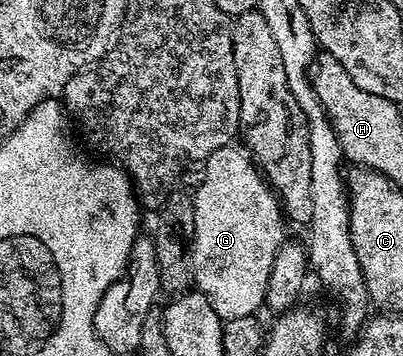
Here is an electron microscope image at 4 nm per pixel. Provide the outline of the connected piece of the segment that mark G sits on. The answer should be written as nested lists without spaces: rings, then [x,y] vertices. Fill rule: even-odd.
[[[233,143],[222,147],[218,151],[214,151],[214,155],[210,155],[208,160],[203,162],[204,178],[201,179],[200,186],[194,189],[192,199],[194,203],[194,239],[191,243],[192,279],[195,288],[203,293],[204,297],[210,303],[210,307],[214,307],[214,311],[220,317],[221,322],[260,313],[260,305],[262,309],[262,306],[265,304],[264,292],[268,290],[268,284],[270,283],[270,267],[274,267],[274,255],[278,255],[278,251],[282,248],[286,240],[286,234],[284,234],[284,221],[286,225],[286,217],[282,212],[282,205],[278,200],[277,194],[270,188],[269,182],[262,176],[261,170],[254,164],[253,158],[243,148],[240,150],[238,145]]]

